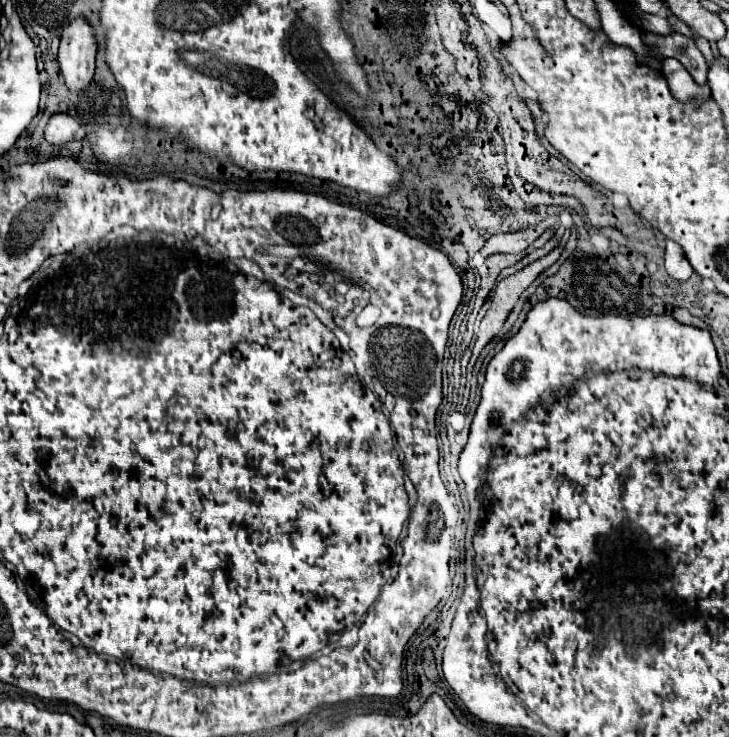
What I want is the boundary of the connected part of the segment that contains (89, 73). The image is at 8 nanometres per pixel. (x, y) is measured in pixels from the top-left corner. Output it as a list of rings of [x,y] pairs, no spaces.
[[[77,17],[63,29],[59,45],[59,65],[71,93],[83,91],[93,79],[95,55],[95,29],[89,25],[89,21],[85,21],[85,17]]]

